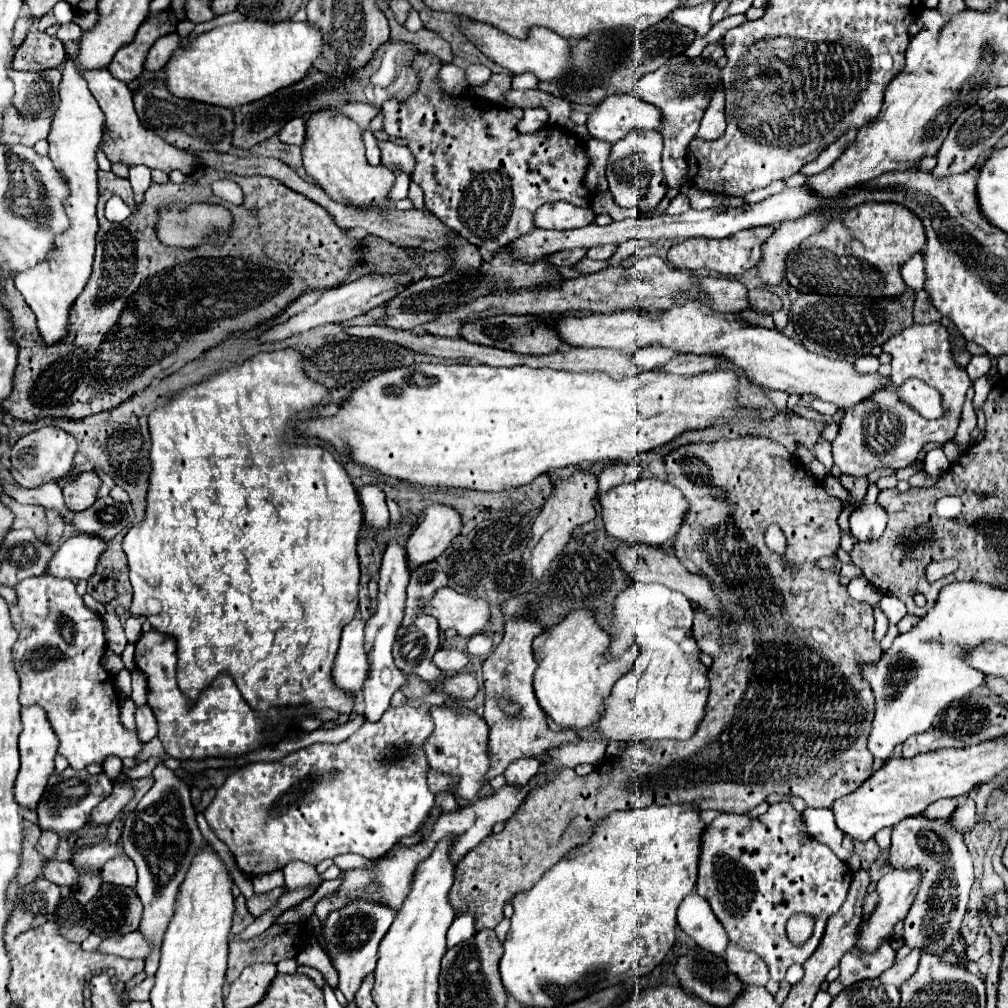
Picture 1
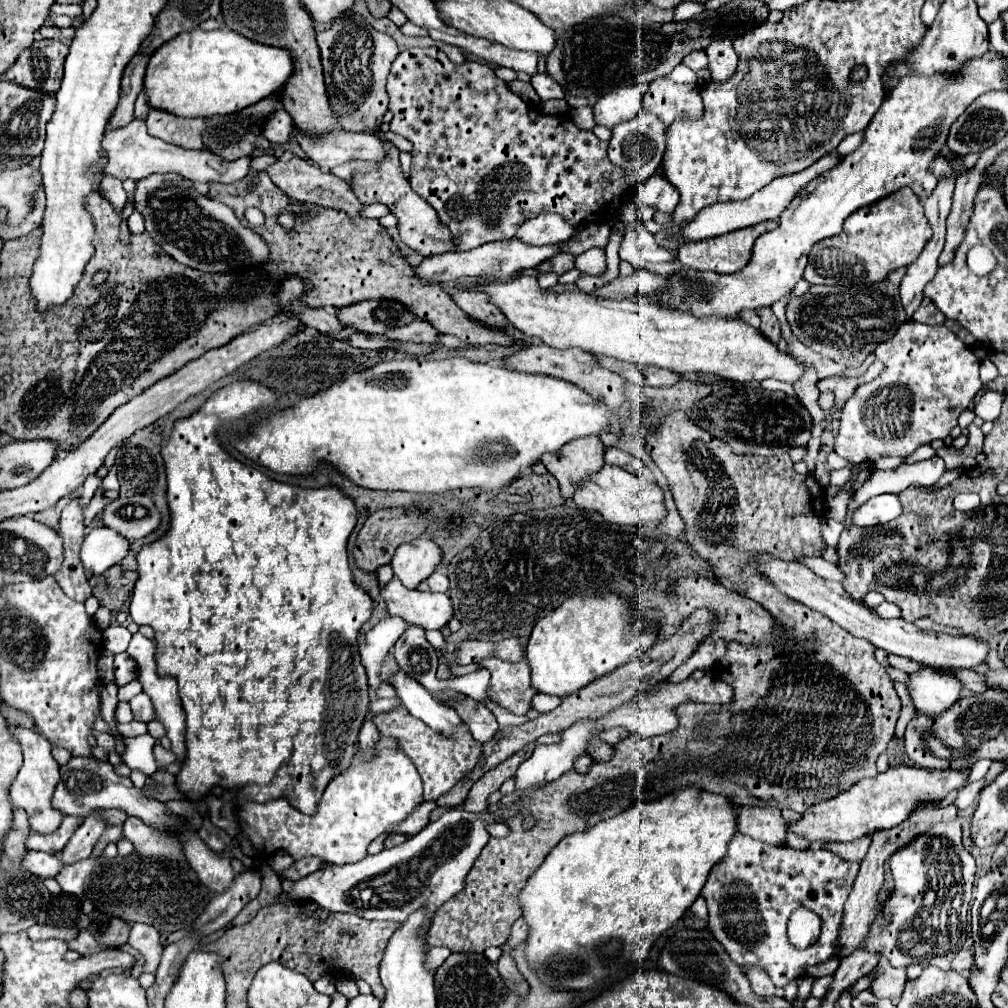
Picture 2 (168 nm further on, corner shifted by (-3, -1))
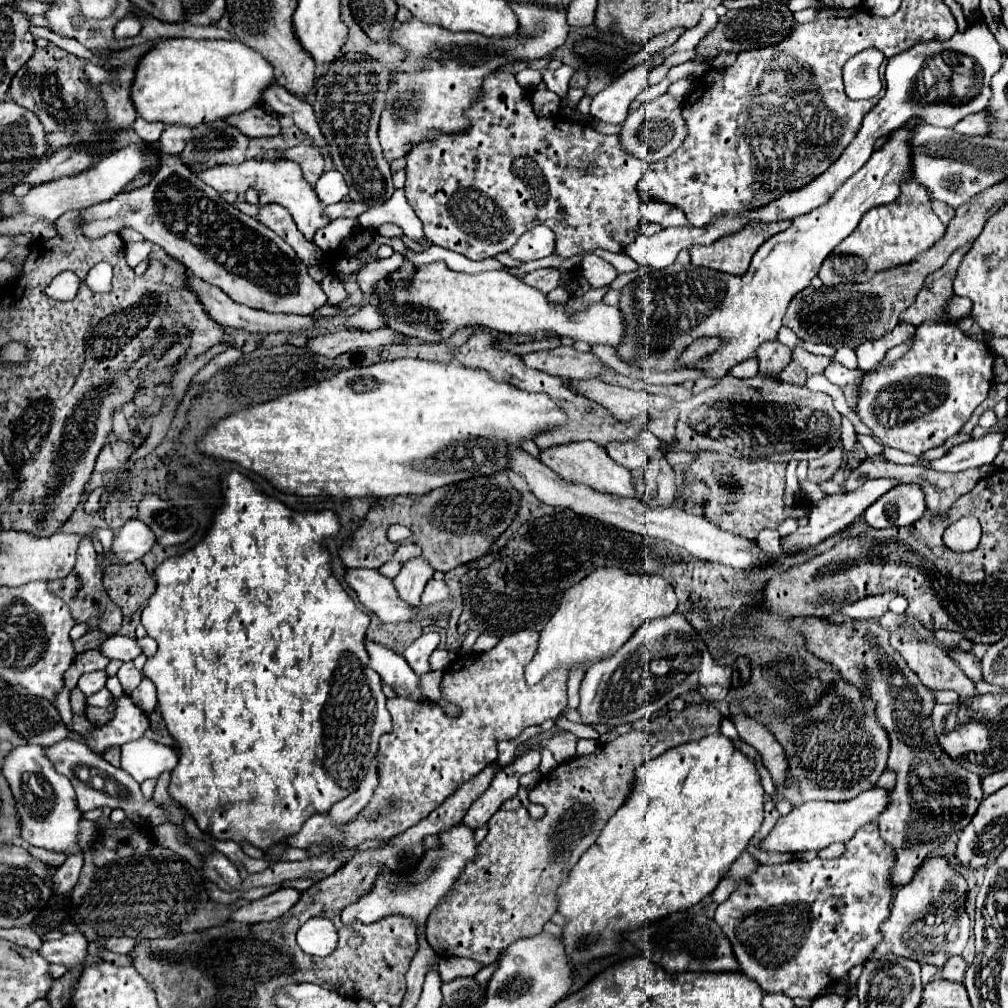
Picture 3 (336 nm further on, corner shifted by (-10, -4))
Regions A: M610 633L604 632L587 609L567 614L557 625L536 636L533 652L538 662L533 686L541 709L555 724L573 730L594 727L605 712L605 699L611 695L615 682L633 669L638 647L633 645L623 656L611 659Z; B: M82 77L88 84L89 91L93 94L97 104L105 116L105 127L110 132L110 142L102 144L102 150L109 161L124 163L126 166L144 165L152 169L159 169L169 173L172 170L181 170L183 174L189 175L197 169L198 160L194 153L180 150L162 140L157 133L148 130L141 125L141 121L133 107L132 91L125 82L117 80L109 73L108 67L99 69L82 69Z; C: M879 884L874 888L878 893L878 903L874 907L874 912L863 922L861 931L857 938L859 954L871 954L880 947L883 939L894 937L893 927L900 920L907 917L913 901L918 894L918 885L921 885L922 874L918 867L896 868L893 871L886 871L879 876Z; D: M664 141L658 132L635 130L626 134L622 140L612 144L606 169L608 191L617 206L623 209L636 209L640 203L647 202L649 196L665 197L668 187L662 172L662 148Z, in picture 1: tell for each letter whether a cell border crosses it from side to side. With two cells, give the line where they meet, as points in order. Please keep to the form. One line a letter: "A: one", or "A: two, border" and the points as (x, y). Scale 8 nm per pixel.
A: one
B: one
C: one
D: one

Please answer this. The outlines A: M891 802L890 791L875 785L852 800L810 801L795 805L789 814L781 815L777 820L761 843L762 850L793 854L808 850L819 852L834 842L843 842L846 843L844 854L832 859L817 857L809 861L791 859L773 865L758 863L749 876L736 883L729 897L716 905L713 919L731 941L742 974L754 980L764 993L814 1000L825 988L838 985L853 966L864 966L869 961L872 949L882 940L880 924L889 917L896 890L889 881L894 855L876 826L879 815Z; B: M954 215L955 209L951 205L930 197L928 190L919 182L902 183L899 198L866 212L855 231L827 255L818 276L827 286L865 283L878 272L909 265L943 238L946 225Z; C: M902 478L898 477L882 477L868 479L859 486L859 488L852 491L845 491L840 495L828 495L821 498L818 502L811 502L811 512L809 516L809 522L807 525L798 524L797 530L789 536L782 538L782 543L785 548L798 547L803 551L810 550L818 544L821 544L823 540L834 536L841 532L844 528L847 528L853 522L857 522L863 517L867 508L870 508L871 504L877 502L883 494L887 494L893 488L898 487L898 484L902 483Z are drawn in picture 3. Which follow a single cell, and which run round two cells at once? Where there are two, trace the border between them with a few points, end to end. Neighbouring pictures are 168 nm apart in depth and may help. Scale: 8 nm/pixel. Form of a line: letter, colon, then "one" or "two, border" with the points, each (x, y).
A: two, border (875, 823), (867, 823), (849, 841), (845, 842)
B: two, border (930, 197), (930, 208), (945, 225)
C: one

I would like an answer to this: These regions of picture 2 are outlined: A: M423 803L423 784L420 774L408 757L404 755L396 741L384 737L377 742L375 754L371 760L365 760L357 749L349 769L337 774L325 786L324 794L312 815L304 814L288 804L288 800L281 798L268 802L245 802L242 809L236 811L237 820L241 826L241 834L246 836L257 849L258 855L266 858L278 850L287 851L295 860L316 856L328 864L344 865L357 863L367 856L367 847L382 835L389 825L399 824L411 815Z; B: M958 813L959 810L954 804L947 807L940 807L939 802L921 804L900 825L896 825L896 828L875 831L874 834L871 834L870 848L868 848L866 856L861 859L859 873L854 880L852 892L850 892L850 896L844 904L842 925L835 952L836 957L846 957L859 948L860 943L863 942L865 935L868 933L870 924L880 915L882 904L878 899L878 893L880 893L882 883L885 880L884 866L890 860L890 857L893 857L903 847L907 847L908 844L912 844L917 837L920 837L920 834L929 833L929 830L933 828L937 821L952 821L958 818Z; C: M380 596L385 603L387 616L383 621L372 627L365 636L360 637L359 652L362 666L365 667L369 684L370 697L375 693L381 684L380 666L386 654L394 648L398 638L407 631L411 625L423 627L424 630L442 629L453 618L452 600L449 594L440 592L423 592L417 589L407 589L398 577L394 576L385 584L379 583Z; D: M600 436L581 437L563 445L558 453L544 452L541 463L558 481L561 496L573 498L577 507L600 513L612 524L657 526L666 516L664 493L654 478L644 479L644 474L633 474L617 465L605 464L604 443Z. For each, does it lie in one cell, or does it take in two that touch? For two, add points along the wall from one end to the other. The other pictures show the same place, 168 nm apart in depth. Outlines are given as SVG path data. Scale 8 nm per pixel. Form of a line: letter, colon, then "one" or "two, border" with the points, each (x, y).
A: one
B: one
C: two, border (387, 615), (400, 616), (411, 624)
D: two, border (604, 463), (598, 471), (590, 472), (576, 486), (573, 497)

